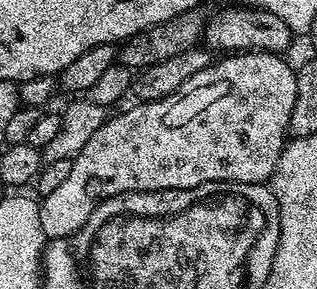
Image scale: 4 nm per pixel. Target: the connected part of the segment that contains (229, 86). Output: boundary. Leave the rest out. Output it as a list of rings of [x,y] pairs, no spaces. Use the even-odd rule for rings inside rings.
[[[273,52],[226,54],[215,59],[204,70],[200,70],[200,74],[192,74],[192,78],[188,78],[188,82],[184,82],[184,86],[180,86],[180,90],[168,94],[168,98],[134,102],[131,103],[132,106],[127,112],[115,111],[102,123],[100,130],[96,130],[96,134],[92,134],[92,138],[88,138],[84,150],[80,150],[72,157],[71,170],[68,173],[68,178],[64,178],[63,184],[57,190],[52,190],[52,194],[41,197],[36,208],[36,219],[42,227],[43,237],[50,240],[66,239],[72,233],[82,229],[84,222],[88,222],[88,218],[92,218],[98,204],[103,204],[105,200],[113,196],[123,196],[126,192],[159,192],[173,188],[195,188],[201,184],[211,184],[221,180],[230,180],[234,184],[266,184],[273,177],[276,162],[280,162],[280,154],[288,143],[292,106],[296,106],[296,78],[298,74],[293,67],[290,69],[288,61],[282,59],[286,58]]]

